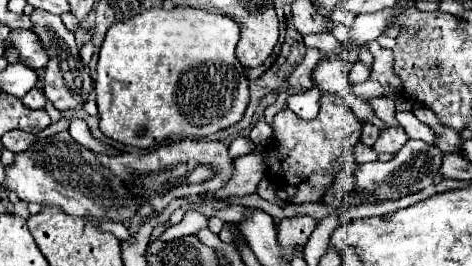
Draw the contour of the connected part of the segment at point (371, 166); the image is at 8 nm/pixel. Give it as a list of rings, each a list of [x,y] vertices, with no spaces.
[[[409,140],[389,162],[367,162],[367,164],[357,164],[355,168],[355,190],[367,190],[373,194],[375,202],[385,202],[385,200],[397,200],[407,194],[421,192],[423,188],[433,184],[433,178],[437,176],[437,170],[441,166],[443,154],[425,144],[423,140]]]

